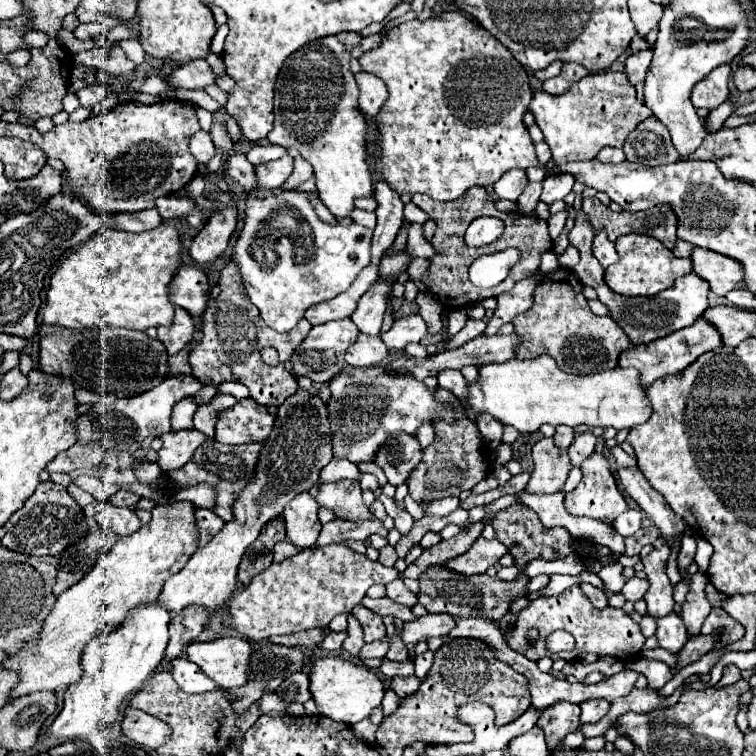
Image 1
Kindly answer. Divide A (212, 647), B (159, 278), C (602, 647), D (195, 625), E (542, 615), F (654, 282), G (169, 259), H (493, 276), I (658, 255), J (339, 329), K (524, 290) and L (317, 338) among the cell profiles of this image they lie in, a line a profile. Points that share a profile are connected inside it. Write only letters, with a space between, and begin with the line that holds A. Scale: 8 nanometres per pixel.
A
B G
C E
D
F I
H
J L
K

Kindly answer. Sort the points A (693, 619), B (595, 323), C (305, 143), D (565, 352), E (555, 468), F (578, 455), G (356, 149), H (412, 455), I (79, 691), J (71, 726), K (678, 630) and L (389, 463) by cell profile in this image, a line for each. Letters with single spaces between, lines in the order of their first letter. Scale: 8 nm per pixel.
A
B D
C G
E
F
H L
I J
K

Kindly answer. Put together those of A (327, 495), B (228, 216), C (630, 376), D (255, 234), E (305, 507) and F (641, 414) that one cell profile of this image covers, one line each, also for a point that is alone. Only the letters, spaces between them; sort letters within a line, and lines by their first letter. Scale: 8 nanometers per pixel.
A
B
C F
D
E

